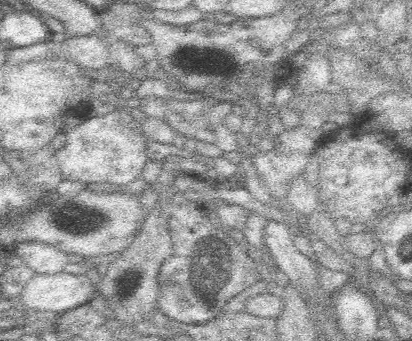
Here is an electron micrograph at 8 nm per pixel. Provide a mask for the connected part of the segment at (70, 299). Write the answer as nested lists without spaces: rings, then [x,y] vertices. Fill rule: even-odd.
[[[63,270],[53,275],[35,275],[25,285],[21,301],[33,309],[47,307],[59,314],[69,311],[78,305],[90,303],[97,295],[95,287],[87,281],[87,277],[83,279],[85,281],[79,281],[79,277],[75,279]]]

